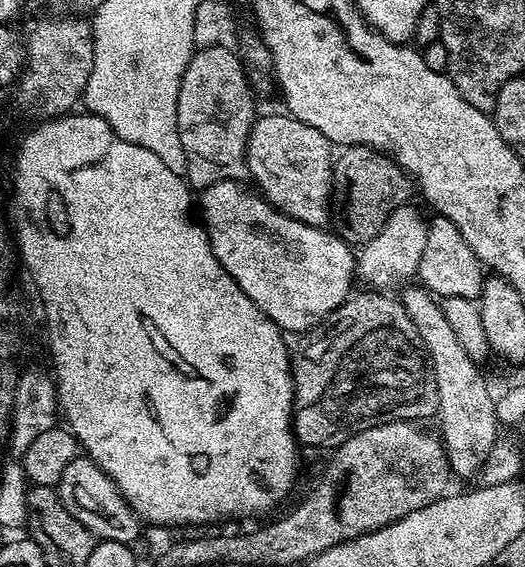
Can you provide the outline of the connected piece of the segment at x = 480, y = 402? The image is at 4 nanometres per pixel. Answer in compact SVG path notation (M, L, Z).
M422 287L405 290L401 300L409 319L413 319L413 327L417 327L417 335L421 335L421 343L437 383L438 432L441 434L443 450L447 453L447 464L456 478L471 477L474 473L476 476L500 436L501 424L495 414L496 398L479 370L482 369L480 362L465 355L465 347L461 347L457 334L449 328L440 302Z

